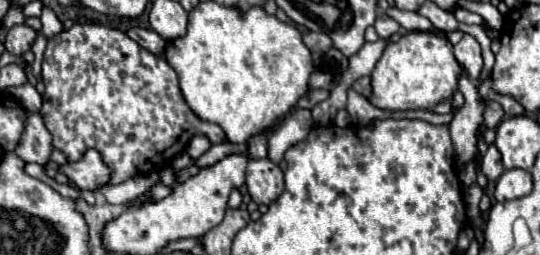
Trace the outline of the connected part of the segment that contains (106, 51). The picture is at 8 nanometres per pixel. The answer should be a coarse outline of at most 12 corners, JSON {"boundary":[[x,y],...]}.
{"boundary":[[75,24],[43,54],[43,120],[111,184],[195,134],[177,74],[125,32]]}

